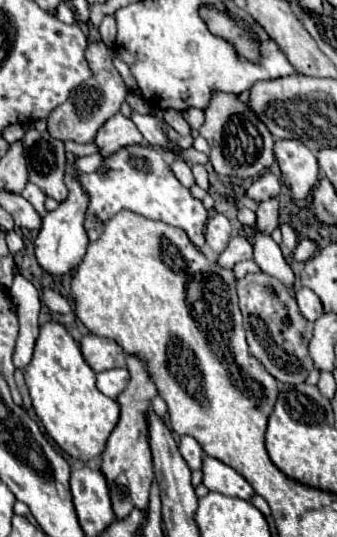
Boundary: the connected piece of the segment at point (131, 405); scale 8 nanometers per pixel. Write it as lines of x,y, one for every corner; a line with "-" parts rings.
128,354
126,364
130,372
130,382
128,382
128,388
118,396
120,420
106,442
106,448
102,452
102,466
100,466
110,486
110,498
112,498
112,508
116,518
128,516
134,508
148,510
148,492
154,480
146,412
152,408
152,398
158,394
158,390
156,390
156,384
150,380
146,364
138,356

